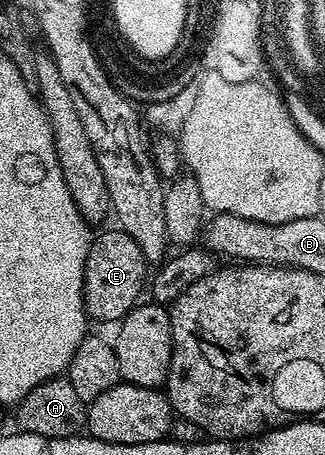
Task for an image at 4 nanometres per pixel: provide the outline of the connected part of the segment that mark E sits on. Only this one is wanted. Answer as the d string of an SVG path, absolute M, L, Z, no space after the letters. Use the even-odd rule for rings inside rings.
M113 227L108 229L104 234L97 236L93 240L90 247L90 255L86 259L86 267L84 268L84 308L88 310L89 318L100 321L113 321L119 323L129 311L136 308L141 300L140 292L145 292L146 278L150 273L150 262L142 255L142 247L138 247L138 243L134 243L134 239L123 229Z

